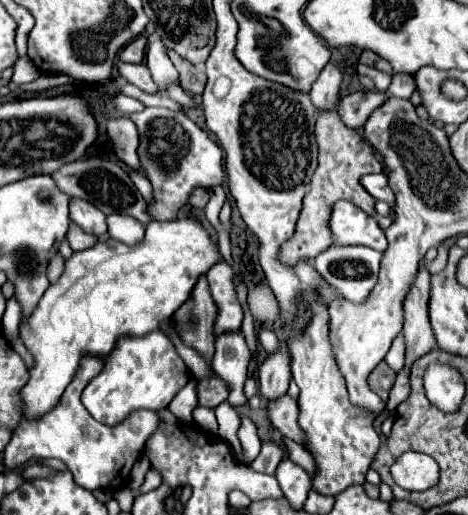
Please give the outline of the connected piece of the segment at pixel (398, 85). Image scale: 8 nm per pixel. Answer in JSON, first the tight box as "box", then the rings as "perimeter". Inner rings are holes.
{"box":[387,74,415,98],"perimeter":[[[395,74],[391,86],[387,88],[387,94],[397,98],[411,98],[413,92],[415,92],[415,78],[411,74]]]}

